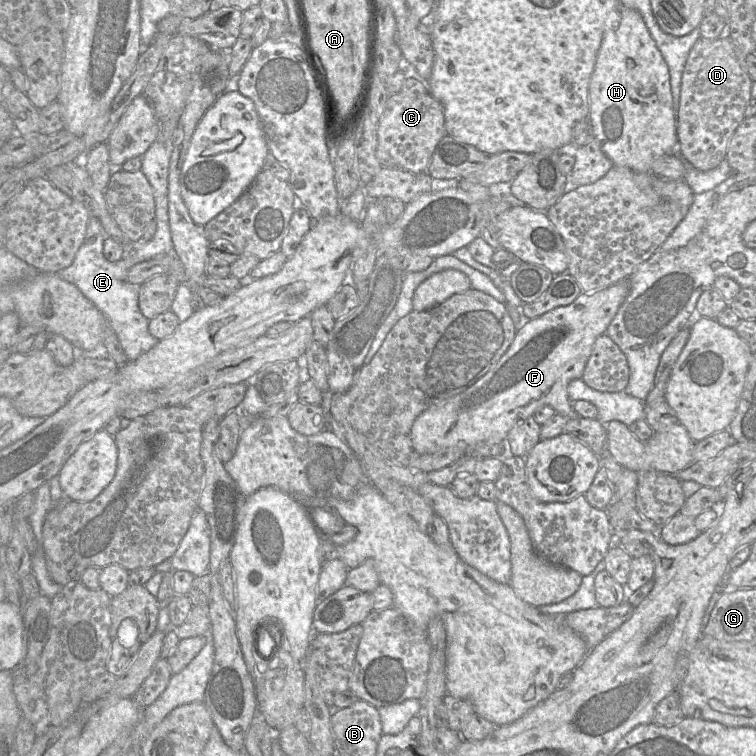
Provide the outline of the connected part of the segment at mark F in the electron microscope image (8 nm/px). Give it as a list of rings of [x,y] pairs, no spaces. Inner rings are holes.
[[[620,281],[596,292],[581,293],[567,306],[557,307],[539,317],[524,320],[507,351],[483,377],[465,391],[436,407],[431,407],[415,419],[410,435],[413,449],[418,454],[431,454],[454,446],[506,441],[511,428],[519,420],[533,416],[541,406],[550,406],[565,418],[579,417],[568,397],[568,385],[572,380],[582,378],[596,339],[606,333],[629,290],[628,281]]]

